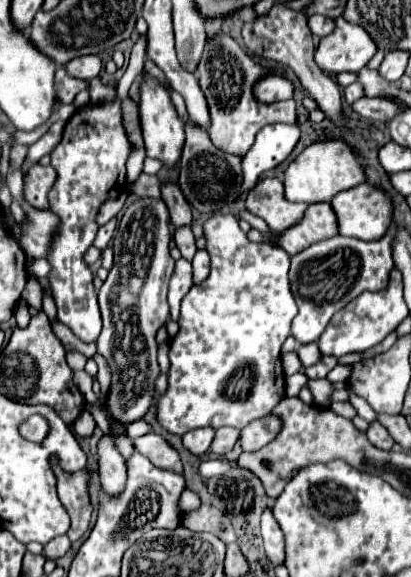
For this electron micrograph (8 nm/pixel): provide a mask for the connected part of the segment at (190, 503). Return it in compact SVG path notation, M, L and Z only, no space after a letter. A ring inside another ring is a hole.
M185 489L183 495L181 495L181 501L179 501L179 507L183 509L183 513L189 513L189 511L197 509L199 505L201 505L201 497L199 497L195 491Z

